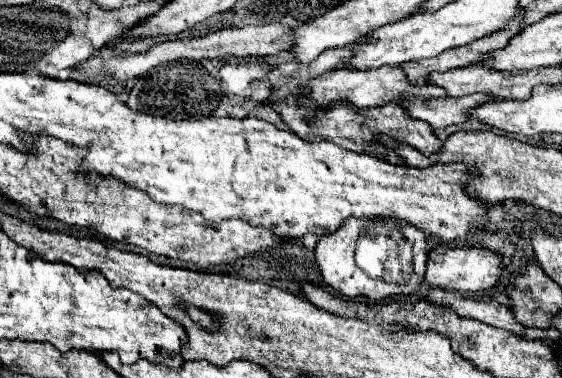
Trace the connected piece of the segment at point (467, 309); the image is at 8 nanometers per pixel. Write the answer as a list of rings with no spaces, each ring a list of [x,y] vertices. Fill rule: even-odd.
[[[439,288],[431,290],[431,302],[441,304],[441,306],[449,306],[459,316],[465,316],[465,318],[471,318],[471,320],[475,318],[483,324],[497,326],[497,328],[509,330],[513,334],[523,332],[523,326],[513,318],[511,310],[507,306],[499,304],[499,302],[471,300],[471,298],[465,298],[461,292],[447,292],[447,290],[439,290]]]

